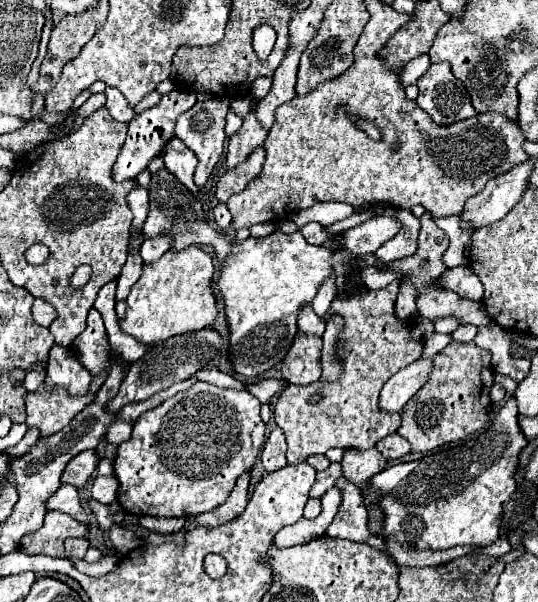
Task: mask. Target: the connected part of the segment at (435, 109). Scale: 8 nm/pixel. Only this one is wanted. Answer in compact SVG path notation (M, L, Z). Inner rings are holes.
M448 62L432 64L416 84L420 88L416 104L438 124L452 124L476 116L464 84L452 76Z

